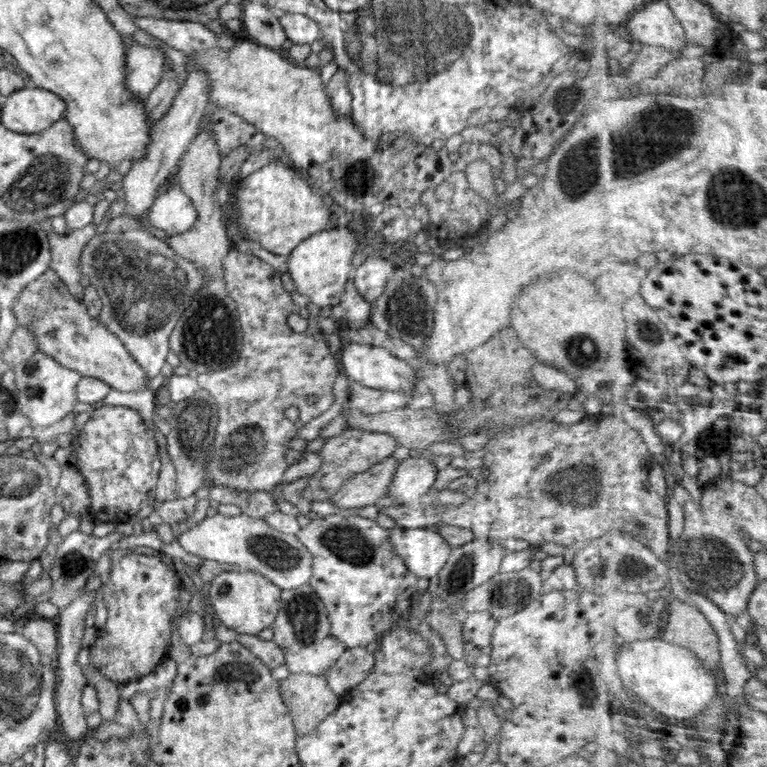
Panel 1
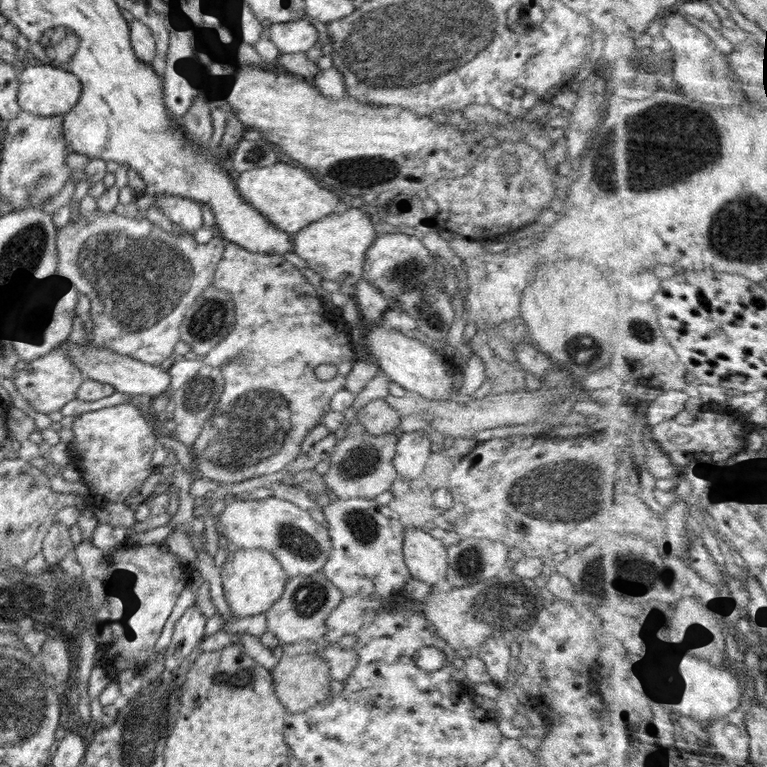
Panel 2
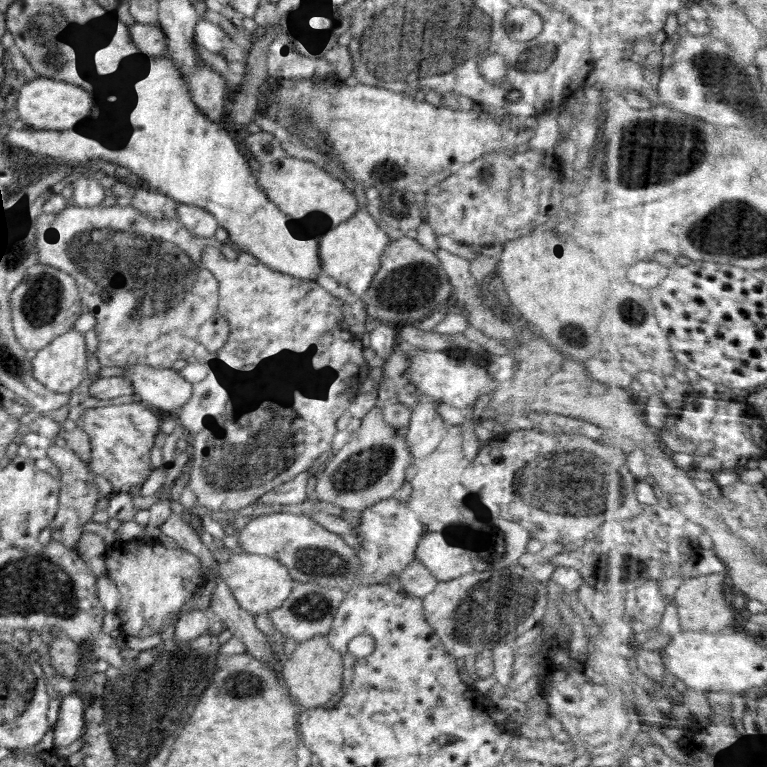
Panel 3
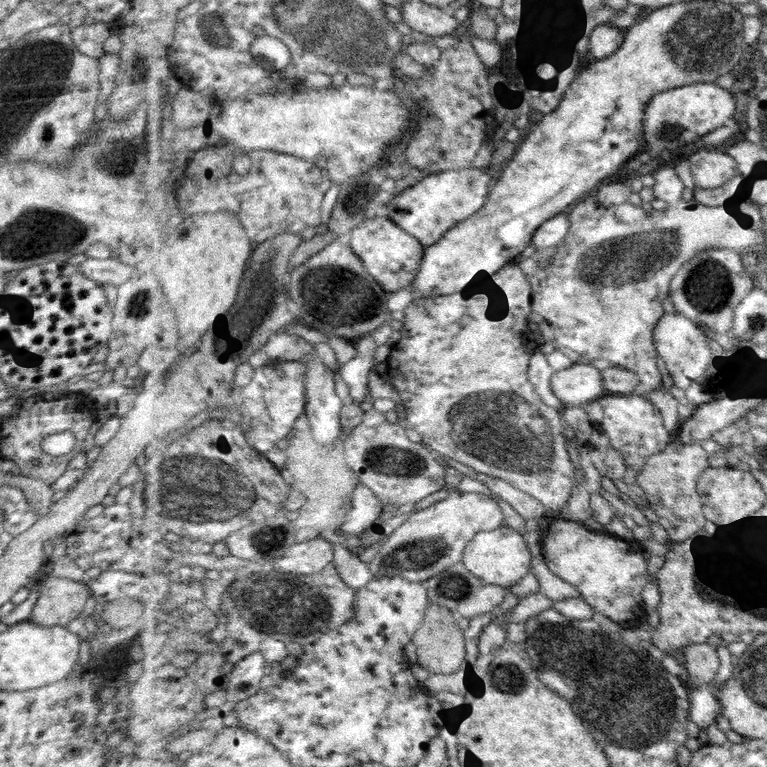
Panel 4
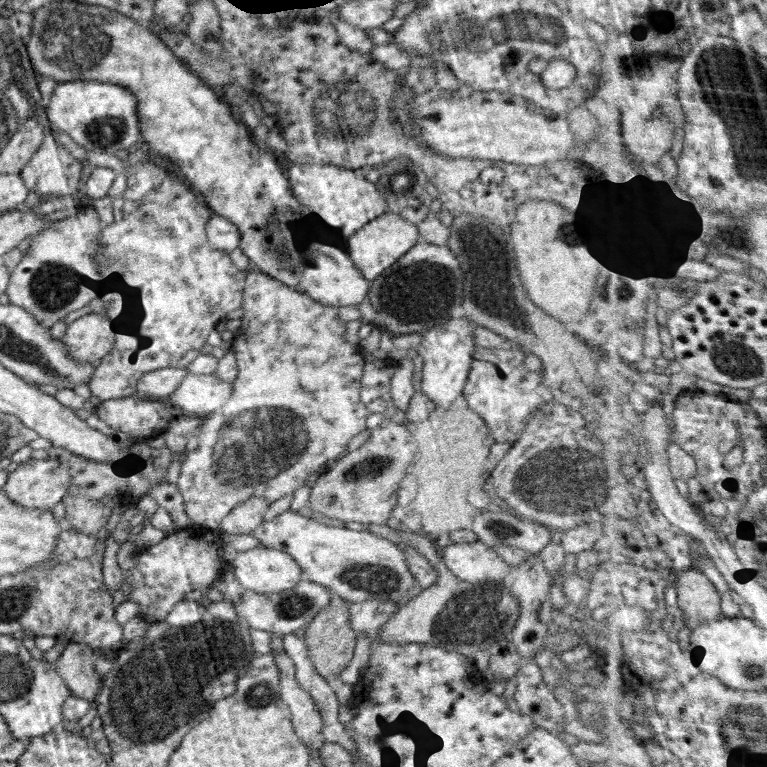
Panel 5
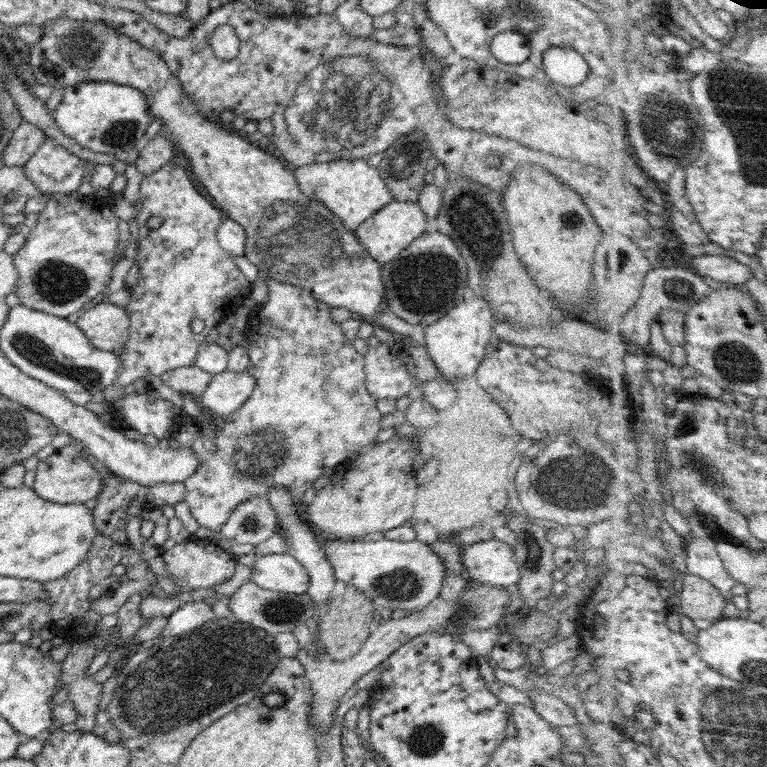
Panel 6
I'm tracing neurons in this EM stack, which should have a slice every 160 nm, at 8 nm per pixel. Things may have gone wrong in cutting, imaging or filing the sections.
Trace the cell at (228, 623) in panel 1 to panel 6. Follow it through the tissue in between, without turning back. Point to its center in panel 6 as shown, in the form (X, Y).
(280, 574)

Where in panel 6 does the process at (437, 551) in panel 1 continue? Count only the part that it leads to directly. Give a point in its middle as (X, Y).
(491, 562)

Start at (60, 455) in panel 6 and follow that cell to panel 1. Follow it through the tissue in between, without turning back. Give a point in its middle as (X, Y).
(7, 501)

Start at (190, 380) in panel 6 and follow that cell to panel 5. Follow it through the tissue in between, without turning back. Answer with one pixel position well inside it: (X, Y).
(162, 383)

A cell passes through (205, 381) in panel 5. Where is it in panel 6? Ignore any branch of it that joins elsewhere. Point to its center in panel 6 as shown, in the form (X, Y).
(226, 392)

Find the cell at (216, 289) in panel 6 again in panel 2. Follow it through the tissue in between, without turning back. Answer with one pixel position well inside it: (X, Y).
(142, 287)

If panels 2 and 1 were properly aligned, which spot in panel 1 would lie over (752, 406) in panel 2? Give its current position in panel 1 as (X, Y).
(753, 400)

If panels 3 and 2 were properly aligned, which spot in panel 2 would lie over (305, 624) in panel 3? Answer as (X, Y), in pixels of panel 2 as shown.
(299, 617)

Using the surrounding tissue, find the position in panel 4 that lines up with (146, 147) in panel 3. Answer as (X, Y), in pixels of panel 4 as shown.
(616, 151)

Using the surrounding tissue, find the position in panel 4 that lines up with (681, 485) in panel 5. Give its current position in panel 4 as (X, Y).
(83, 486)

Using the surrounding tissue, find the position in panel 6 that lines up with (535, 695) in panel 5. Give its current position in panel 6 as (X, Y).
(525, 687)

